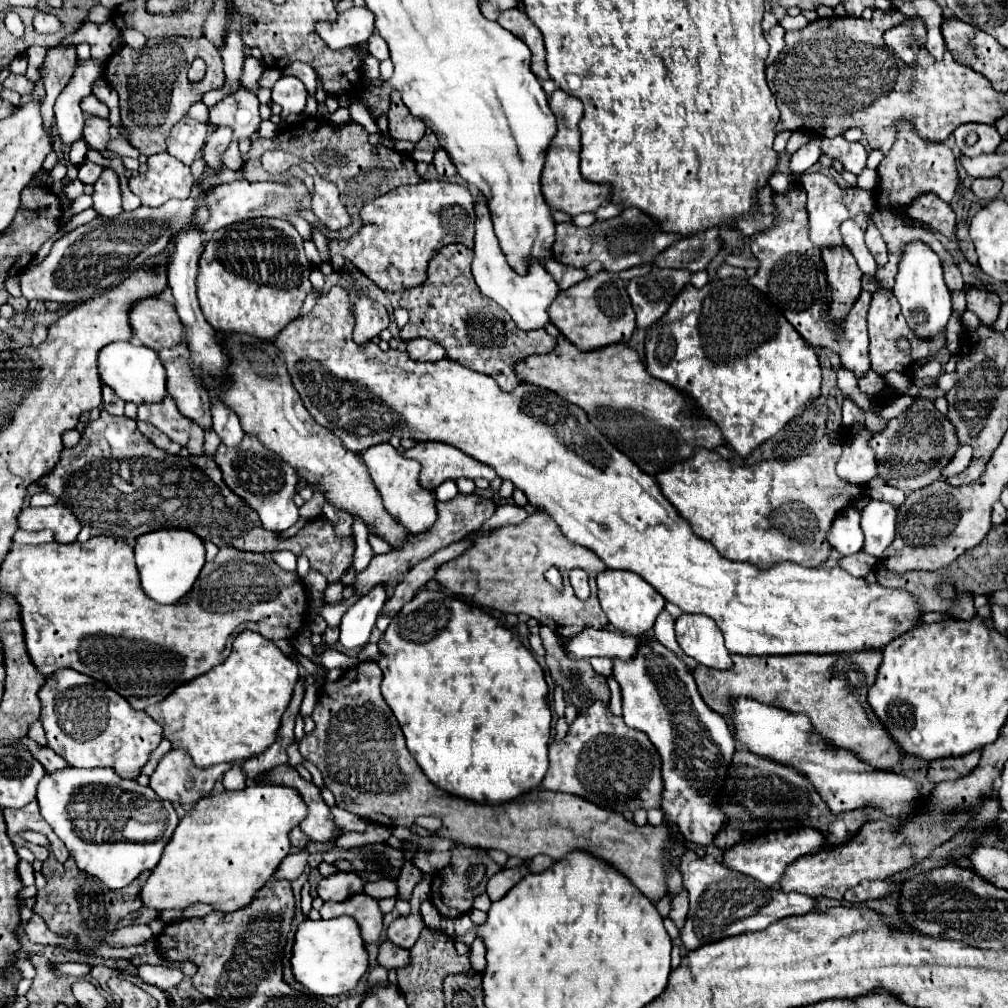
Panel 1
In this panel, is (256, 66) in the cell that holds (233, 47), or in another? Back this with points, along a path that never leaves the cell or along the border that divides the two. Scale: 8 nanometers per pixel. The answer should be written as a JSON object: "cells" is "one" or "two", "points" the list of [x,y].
{"cells":"two","points":[[242,85],[240,79],[242,78],[244,59],[247,57]]}

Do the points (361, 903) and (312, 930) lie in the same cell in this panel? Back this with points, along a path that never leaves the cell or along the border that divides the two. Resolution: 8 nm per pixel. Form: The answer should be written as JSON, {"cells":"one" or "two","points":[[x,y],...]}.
{"cells":"two","points":[[322,919],[335,919],[342,915],[354,917],[360,926],[362,939],[364,939],[366,946]]}

